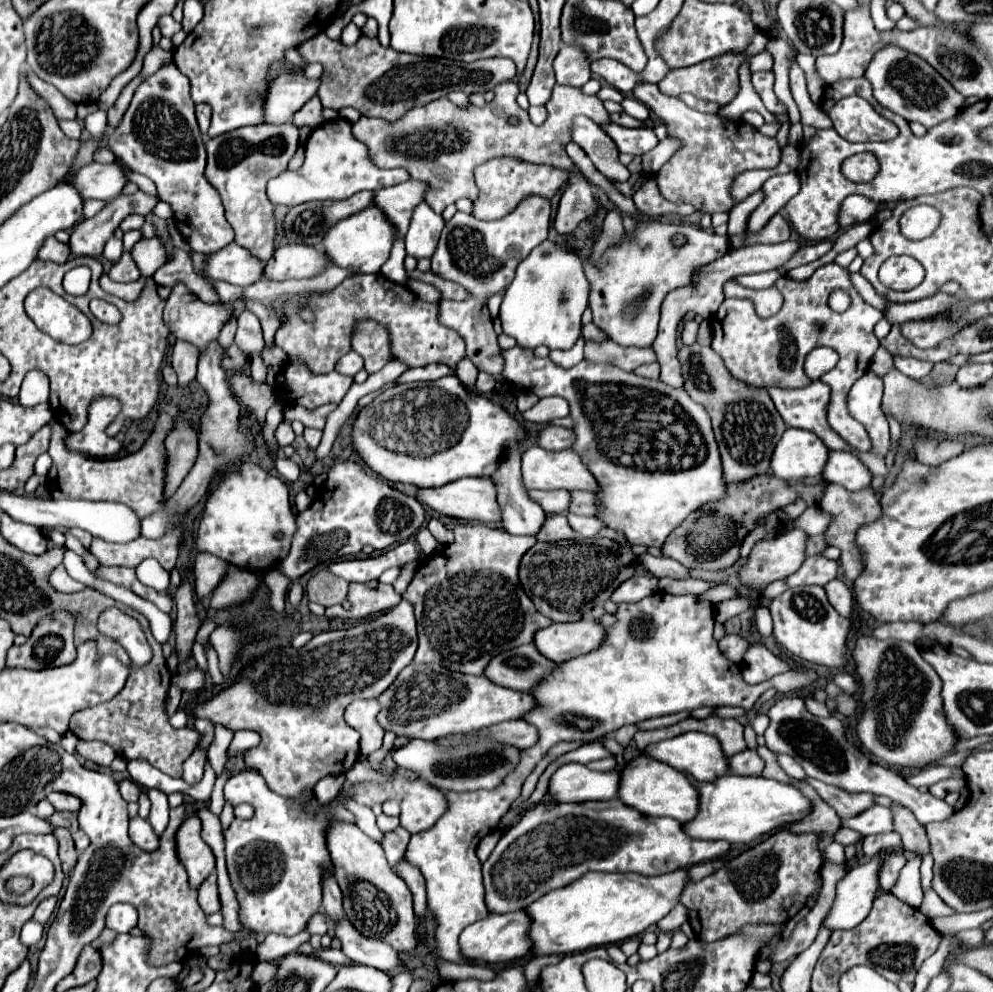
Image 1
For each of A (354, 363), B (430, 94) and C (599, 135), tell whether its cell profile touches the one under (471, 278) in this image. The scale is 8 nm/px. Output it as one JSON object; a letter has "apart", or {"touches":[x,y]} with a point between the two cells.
{"A":"apart","B":"apart","C":"apart"}

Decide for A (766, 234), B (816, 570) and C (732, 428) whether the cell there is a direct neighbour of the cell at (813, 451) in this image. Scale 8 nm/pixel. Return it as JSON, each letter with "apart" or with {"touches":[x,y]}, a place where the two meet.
{"A":"apart","B":"apart","C":{"touches":[774,448]}}

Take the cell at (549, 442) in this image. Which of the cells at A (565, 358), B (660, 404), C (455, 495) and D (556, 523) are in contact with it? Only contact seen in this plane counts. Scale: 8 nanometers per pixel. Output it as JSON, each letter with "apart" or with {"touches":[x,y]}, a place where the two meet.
{"A":"apart","B":{"touches":[576,437]},"C":"apart","D":"apart"}

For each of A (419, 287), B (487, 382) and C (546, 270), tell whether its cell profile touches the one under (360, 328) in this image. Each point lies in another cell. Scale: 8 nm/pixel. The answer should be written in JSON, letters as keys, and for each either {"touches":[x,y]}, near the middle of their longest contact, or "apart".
{"A":"apart","B":"apart","C":"apart"}

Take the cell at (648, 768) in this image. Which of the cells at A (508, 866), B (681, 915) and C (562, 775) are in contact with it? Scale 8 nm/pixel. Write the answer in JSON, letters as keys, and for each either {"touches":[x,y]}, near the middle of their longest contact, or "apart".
{"A":{"touches":[646,814]},"B":"apart","C":{"touches":[619,782]}}

